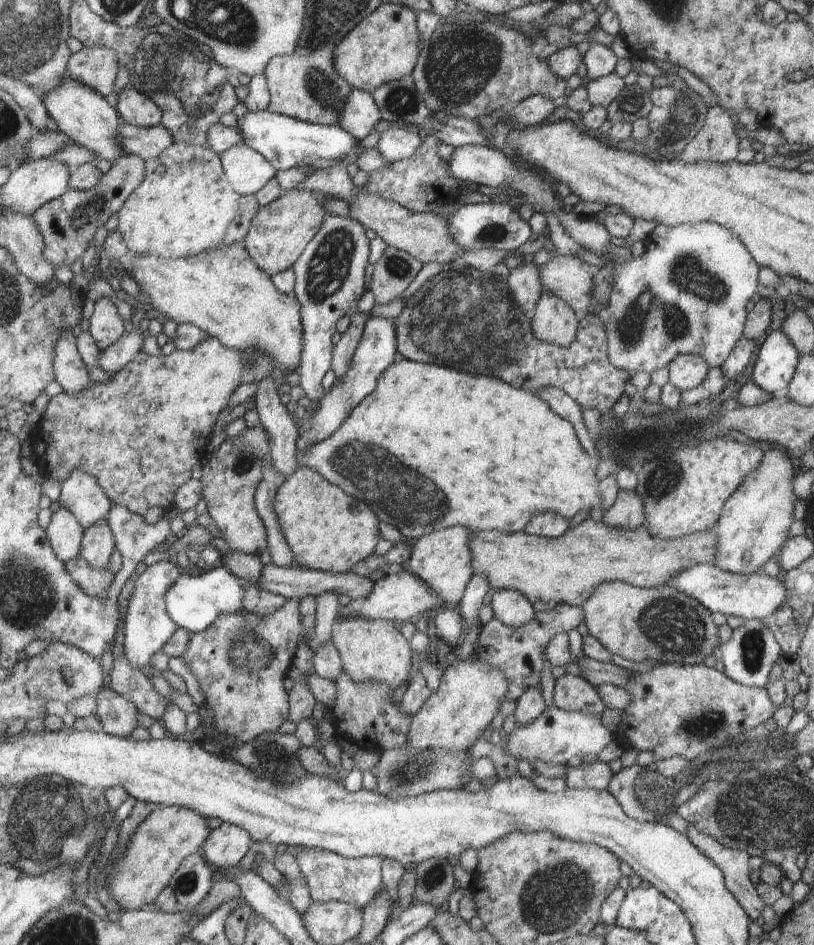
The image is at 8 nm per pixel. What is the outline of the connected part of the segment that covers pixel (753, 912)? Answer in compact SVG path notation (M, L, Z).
M688 825L686 837L722 870L726 878L726 888L732 892L751 920L758 920L762 916L765 904L758 896L756 885L750 880L750 856L720 844L715 838L700 833L694 826Z

